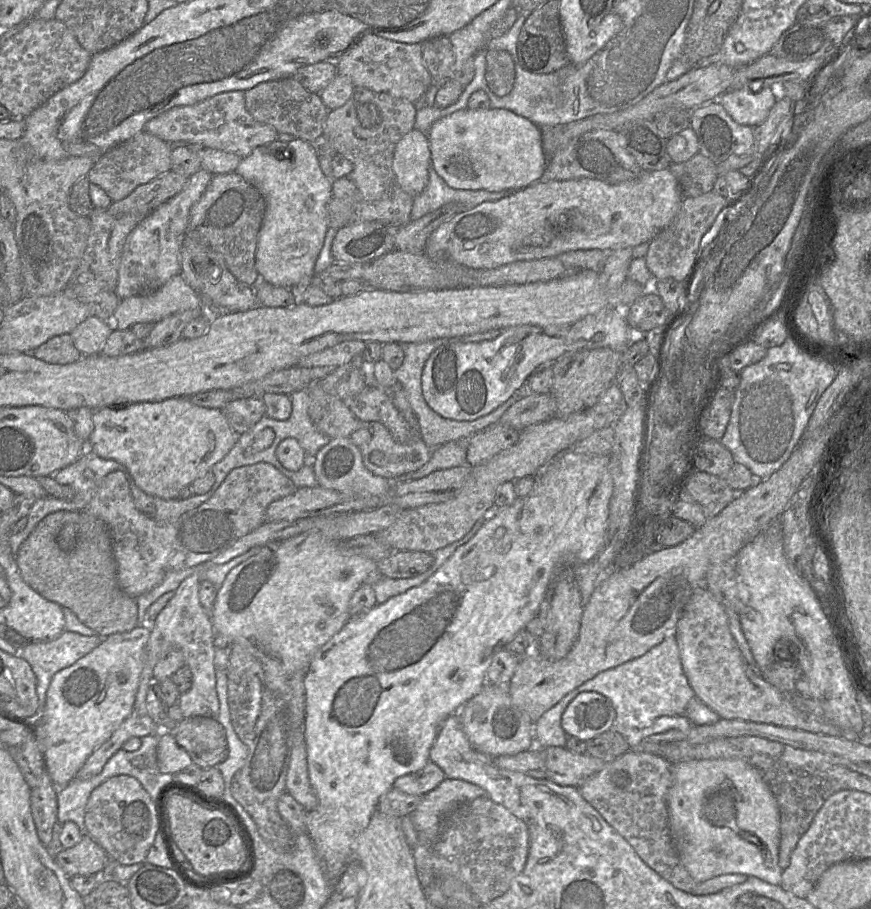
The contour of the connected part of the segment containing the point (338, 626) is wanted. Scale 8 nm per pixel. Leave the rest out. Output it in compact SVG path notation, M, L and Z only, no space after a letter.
M305 532L284 540L278 540L262 546L257 554L250 557L246 561L234 567L226 576L223 584L218 589L216 599L214 601L213 610L211 612L211 620L216 633L226 636L230 642L241 645L246 651L254 656L262 665L264 671L265 686L286 703L288 708L288 725L290 730L290 756L286 773L286 792L290 794L298 803L300 803L306 811L313 810L317 803L317 796L310 784L308 769L306 744L304 738L304 720L305 720L305 686L304 677L309 669L311 660L315 652L328 642L336 633L338 633L350 619L349 603L354 592L369 579L380 575L377 562L360 555L351 555L346 553L340 546L341 541L335 541L326 538L318 532Z

